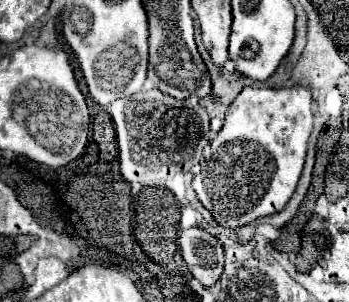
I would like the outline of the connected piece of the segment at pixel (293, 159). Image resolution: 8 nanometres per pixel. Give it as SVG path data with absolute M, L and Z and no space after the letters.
M306 87L290 91L242 89L228 107L224 127L210 143L210 157L202 159L202 171L192 181L196 197L218 225L238 229L284 209L304 167L312 121L314 101Z

